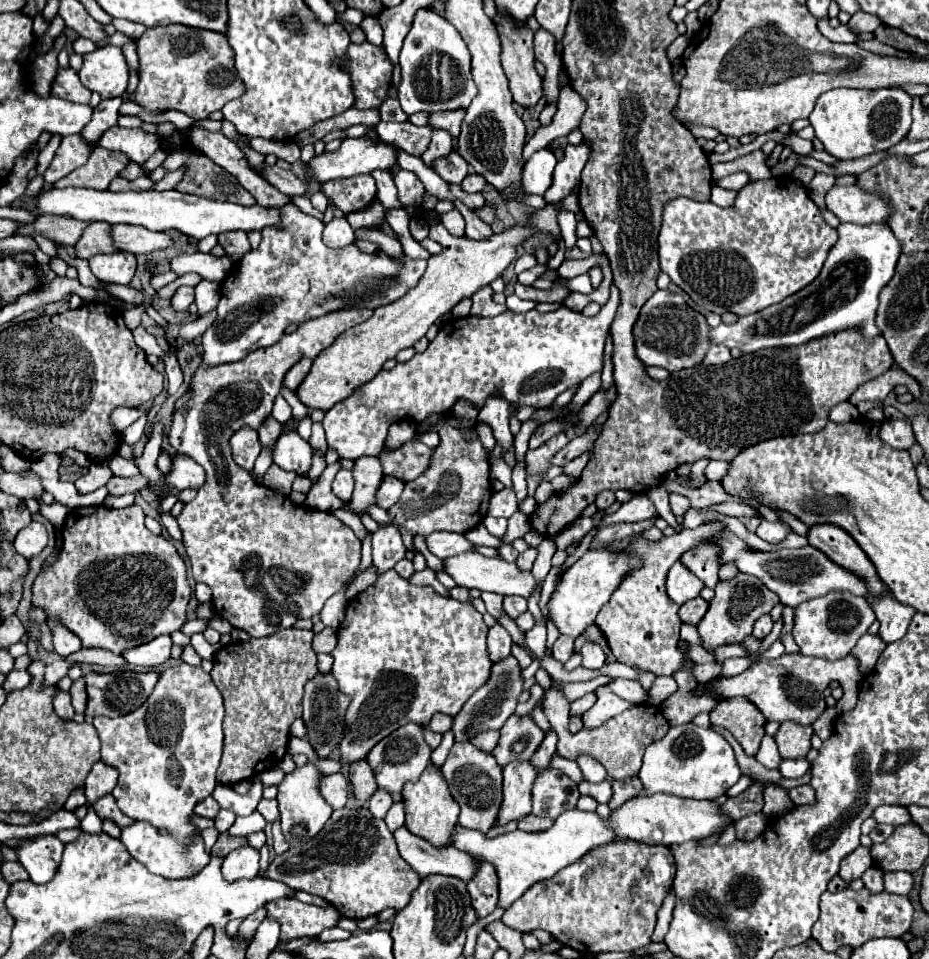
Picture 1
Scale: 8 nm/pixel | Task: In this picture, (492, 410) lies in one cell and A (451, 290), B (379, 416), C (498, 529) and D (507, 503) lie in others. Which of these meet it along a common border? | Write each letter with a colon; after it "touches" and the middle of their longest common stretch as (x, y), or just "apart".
A: apart
B: touches (496, 394)
C: apart
D: apart

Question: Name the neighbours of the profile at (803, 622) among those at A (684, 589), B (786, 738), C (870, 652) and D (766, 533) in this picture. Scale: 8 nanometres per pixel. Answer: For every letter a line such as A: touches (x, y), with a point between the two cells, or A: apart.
A: apart
B: apart
C: touches (857, 641)
D: apart

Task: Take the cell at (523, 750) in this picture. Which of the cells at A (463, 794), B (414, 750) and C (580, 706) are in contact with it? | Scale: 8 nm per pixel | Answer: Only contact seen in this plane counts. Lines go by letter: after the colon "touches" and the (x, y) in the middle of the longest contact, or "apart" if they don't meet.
A: touches (497, 760)
B: apart
C: apart

